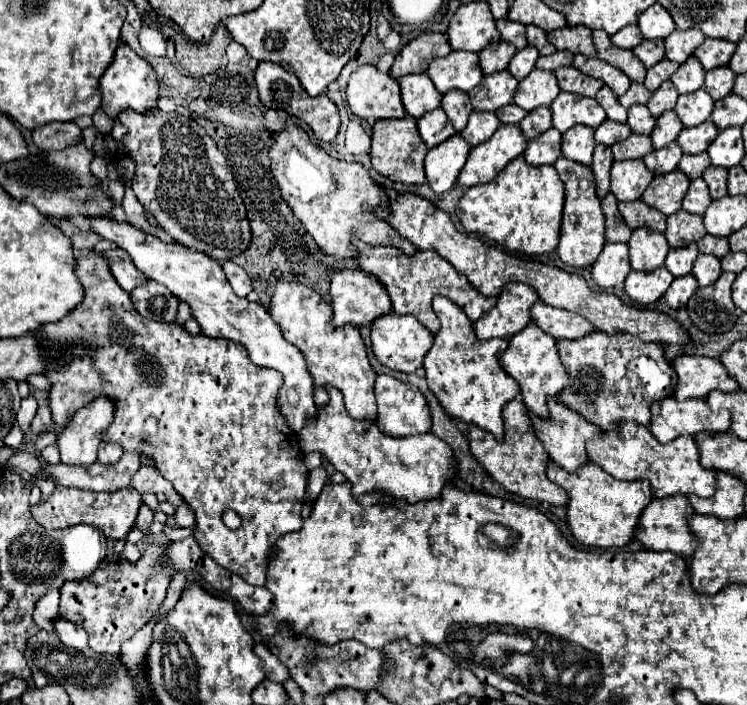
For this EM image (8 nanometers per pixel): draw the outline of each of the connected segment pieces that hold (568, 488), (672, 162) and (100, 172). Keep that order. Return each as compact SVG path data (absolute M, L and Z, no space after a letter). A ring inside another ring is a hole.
M549 462L547 476L551 482L561 486L569 496L567 524L571 534L579 544L593 548L625 546L633 538L639 514L653 500L651 484L647 484L647 480L637 480L637 482L617 480L611 474L603 472L603 468L599 468L595 462L587 462L575 472L565 472L555 462Z
M669 144L667 148L649 152L649 154L643 158L643 162L645 162L645 166L647 166L653 174L667 174L667 172L671 172L671 170L677 168L681 156L683 156L681 146L679 146L679 144Z
M94 156L90 164L90 169L93 175L100 181L107 179L107 166L105 158Z

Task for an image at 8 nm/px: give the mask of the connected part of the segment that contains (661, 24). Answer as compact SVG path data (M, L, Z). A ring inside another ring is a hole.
M653 4L639 16L639 28L647 40L657 40L667 38L675 30L675 22L661 4Z

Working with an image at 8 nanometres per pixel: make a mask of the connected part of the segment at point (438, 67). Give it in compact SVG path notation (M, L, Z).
M457 50L449 52L443 58L433 60L429 64L427 74L441 94L445 94L453 88L469 92L483 78L477 54L475 52L457 52Z

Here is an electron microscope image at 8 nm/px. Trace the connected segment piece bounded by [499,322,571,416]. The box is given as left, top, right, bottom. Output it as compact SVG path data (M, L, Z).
M533 322L527 324L527 328L523 328L521 332L511 336L509 346L501 354L499 362L517 380L517 384L521 386L521 398L523 398L525 406L537 416L547 416L547 404L545 404L547 398L549 396L557 398L557 394L563 388L567 388L567 384L571 384L567 378L567 370L563 368L563 364L559 360L559 354L555 348L555 338L545 334Z

